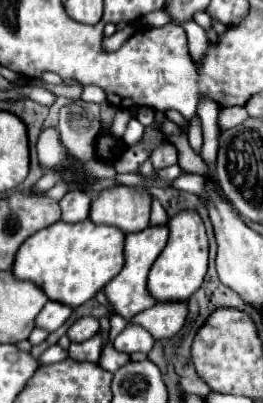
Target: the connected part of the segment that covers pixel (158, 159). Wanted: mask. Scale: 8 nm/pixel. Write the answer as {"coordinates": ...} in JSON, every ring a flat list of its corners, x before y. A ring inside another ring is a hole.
{"coordinates":[[168,142,158,144,158,146,150,152,150,162,154,164,156,170,168,168,168,166,176,164,176,162,178,162,178,158,176,158,176,148,174,148,172,144,168,144]]}

